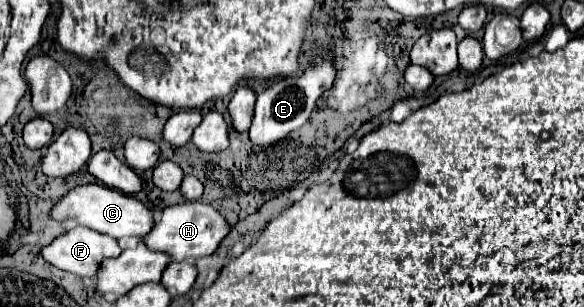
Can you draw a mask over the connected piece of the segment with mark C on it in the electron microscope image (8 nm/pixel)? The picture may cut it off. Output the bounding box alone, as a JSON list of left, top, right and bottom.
[49,184,153,238]

